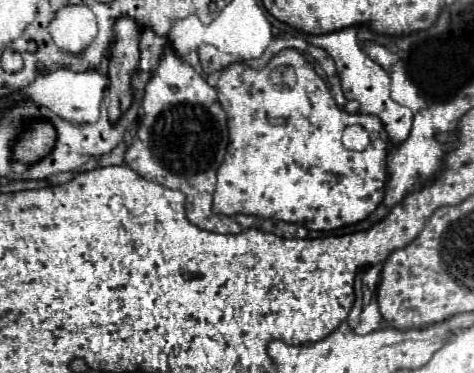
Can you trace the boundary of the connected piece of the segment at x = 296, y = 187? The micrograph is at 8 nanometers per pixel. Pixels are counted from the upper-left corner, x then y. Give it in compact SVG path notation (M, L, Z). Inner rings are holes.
M282 50L264 68L258 70L244 62L230 64L222 70L216 90L230 122L230 142L224 162L218 168L218 184L212 200L212 210L216 214L252 214L260 218L302 224L304 228L316 232L330 232L366 220L382 202L388 154L388 136L382 128L382 122L376 116L348 114L338 108L324 80L300 52ZM276 70L281 72L283 83L276 82ZM280 116L286 118L284 124L274 126L268 122L268 118ZM350 124L364 126L376 142L370 142L370 146L362 152L344 148L342 132Z

